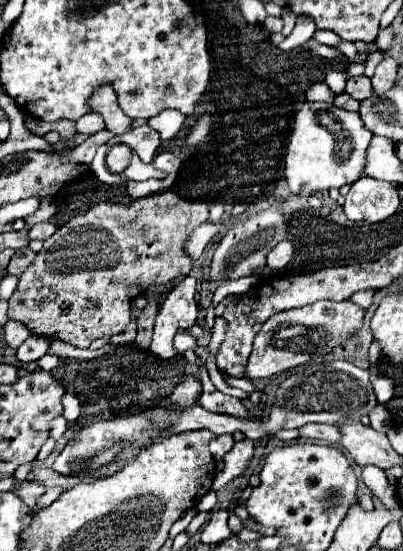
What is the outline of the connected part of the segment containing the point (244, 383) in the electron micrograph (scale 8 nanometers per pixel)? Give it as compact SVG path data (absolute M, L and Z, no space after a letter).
M227 376L225 377L225 381L230 386L242 389L249 394L253 393L256 390L255 385L247 378L234 378Z

